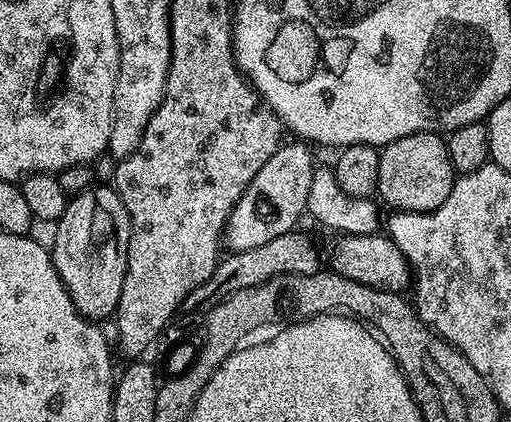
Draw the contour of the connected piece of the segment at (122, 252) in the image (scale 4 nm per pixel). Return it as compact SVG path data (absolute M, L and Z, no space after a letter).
M91 186L67 203L64 214L56 222L52 255L56 274L68 290L76 310L88 320L102 322L105 316L113 317L118 310L120 290L124 290L126 277L126 255L130 241L130 219L124 202L120 202L117 192L110 186Z

